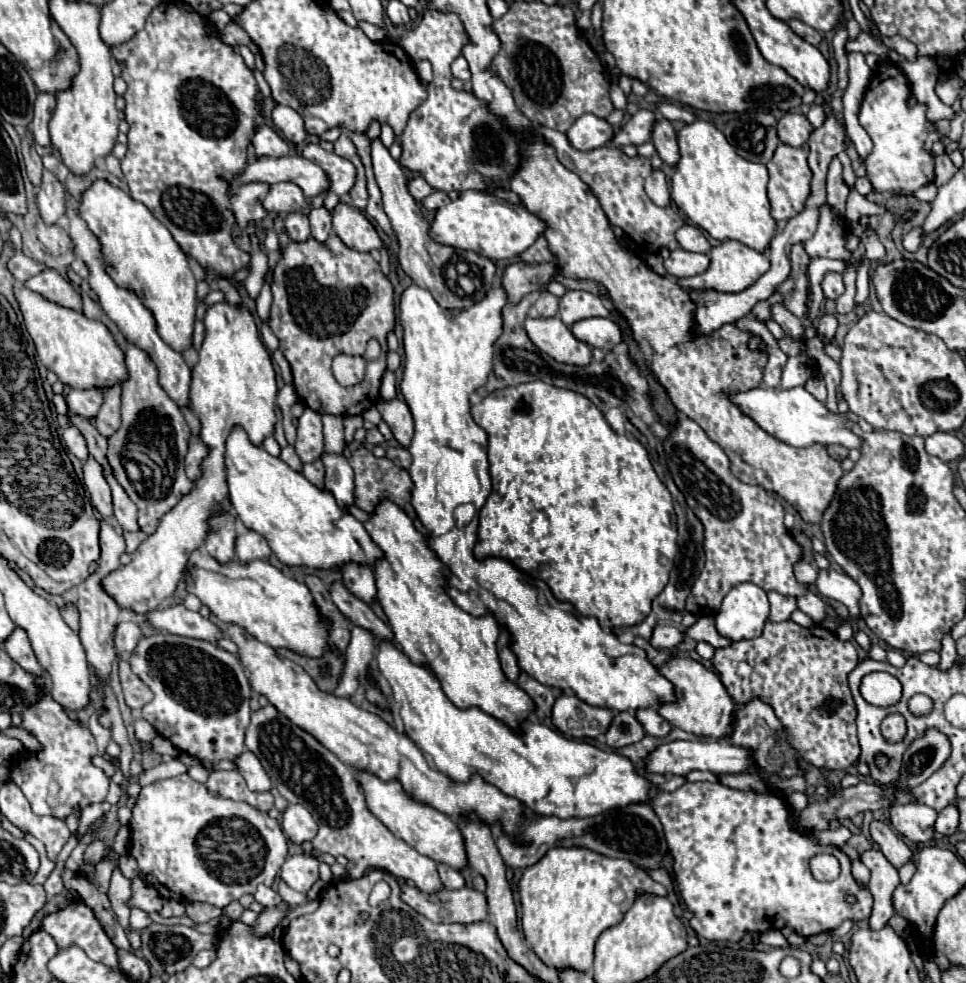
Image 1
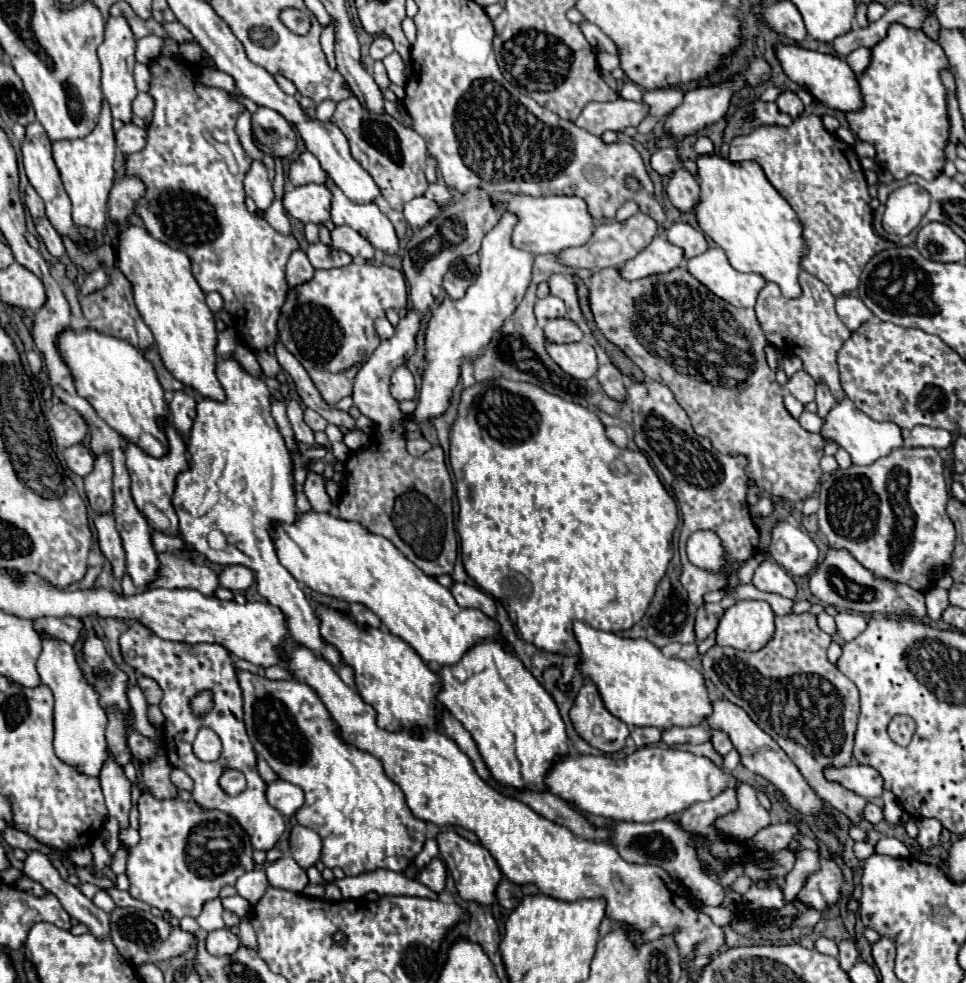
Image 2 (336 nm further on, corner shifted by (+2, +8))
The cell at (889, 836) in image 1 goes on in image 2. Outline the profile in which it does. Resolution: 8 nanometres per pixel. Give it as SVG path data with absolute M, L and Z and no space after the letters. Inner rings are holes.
M790 613L776 617L774 637L760 651L750 653L714 645L702 655L702 669L728 701L742 707L784 749L816 795L858 825L864 821L866 799L838 783L828 783L822 775L822 769L828 765L842 767L852 761L860 713L856 685L826 657L830 641L832 637L818 627L814 613Z

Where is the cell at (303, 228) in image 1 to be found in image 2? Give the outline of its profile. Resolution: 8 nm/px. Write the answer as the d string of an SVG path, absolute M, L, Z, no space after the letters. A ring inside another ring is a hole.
M296 249L290 259L288 259L288 265L286 265L286 279L288 279L288 285L290 287L296 287L300 283L306 283L314 277L314 267L312 263L308 261L306 253L302 249Z

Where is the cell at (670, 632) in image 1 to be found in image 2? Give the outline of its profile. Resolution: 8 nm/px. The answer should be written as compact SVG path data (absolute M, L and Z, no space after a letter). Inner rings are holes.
M726 595L722 601L718 601L718 603L704 603L698 609L698 613L696 613L696 627L694 627L696 641L704 641L710 633L716 631L716 625L720 621L720 617L724 615L724 611L732 603L736 603L736 599L730 597L730 595Z

